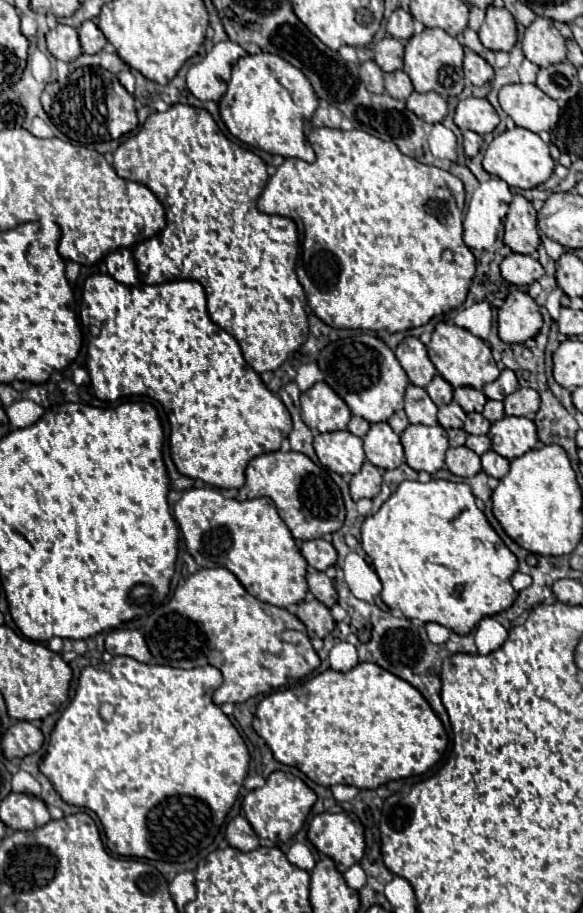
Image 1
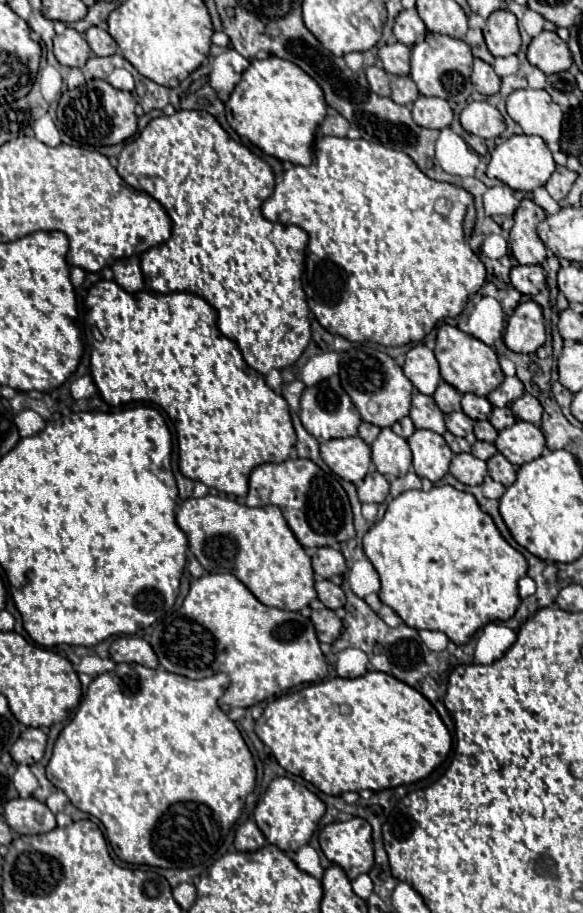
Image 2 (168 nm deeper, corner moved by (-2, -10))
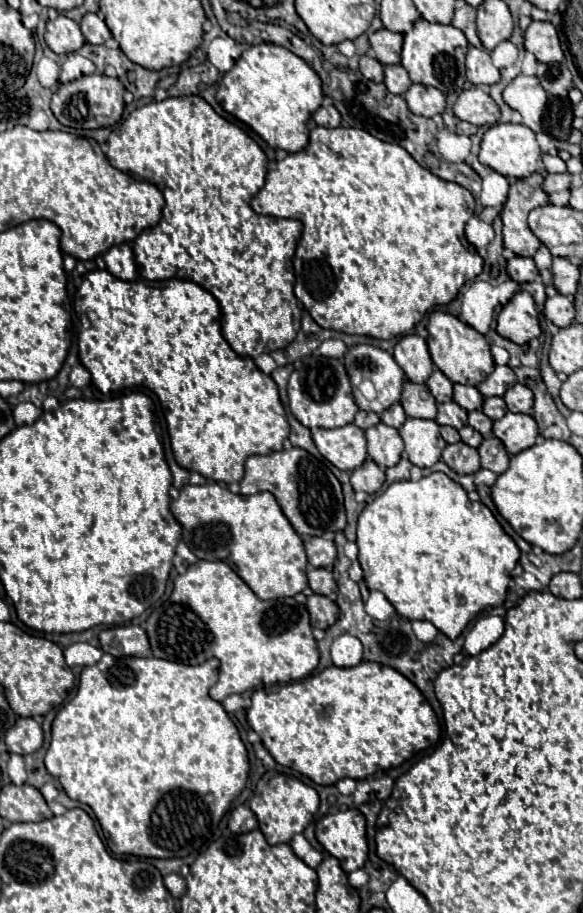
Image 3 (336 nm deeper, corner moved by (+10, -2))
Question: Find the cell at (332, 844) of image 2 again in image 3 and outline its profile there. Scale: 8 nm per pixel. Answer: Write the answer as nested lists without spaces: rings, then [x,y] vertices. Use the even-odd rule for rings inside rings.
[[[356,808],[324,816],[316,826],[316,838],[328,854],[340,860],[344,872],[362,868],[368,858],[366,818]]]

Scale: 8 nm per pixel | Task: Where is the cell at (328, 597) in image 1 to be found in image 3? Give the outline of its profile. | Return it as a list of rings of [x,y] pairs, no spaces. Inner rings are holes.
[[[308,568],[308,584],[316,594],[330,596],[336,592],[336,580],[332,576],[332,570],[328,568]]]

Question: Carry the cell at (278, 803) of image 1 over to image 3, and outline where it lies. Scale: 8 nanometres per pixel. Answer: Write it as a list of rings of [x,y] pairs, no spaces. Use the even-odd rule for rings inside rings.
[[[274,774],[268,780],[264,776],[258,782],[250,808],[258,816],[260,830],[264,832],[268,844],[282,844],[282,842],[290,842],[294,834],[300,834],[310,824],[310,820],[318,812],[318,804],[320,804],[318,792],[312,786],[304,784],[302,780],[298,780],[294,776]]]

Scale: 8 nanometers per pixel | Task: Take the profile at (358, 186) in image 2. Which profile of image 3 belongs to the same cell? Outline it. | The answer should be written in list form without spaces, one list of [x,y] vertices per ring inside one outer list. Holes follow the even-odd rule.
[[[314,126],[310,130],[310,144],[304,150],[288,154],[284,160],[280,160],[276,164],[276,168],[266,174],[266,184],[252,200],[252,210],[258,214],[268,214],[268,216],[276,216],[276,218],[294,218],[304,224],[302,238],[298,242],[296,254],[294,254],[294,272],[296,272],[294,292],[296,292],[296,298],[302,300],[302,304],[306,306],[306,310],[310,312],[314,322],[322,328],[330,328],[330,330],[338,330],[338,332],[346,332],[346,334],[364,334],[364,336],[382,338],[382,340],[390,340],[390,338],[408,334],[424,318],[424,314],[430,308],[452,302],[456,298],[458,290],[462,288],[462,284],[476,278],[482,272],[484,260],[480,258],[476,248],[464,236],[464,226],[470,220],[470,216],[474,214],[474,206],[476,206],[476,202],[474,202],[474,196],[470,194],[470,190],[462,188],[456,182],[446,182],[446,180],[434,176],[428,168],[422,168],[402,146],[382,142],[382,140],[374,138],[372,134],[368,134],[366,130],[342,128],[342,126],[340,128]]]

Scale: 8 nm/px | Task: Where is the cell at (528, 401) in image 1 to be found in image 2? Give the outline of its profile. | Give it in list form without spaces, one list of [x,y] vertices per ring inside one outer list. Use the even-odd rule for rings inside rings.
[[[524,394],[522,398],[518,398],[518,400],[510,406],[510,410],[512,410],[512,414],[514,414],[518,420],[532,422],[534,426],[540,426],[542,406],[540,406],[540,402],[538,402],[532,394]]]

